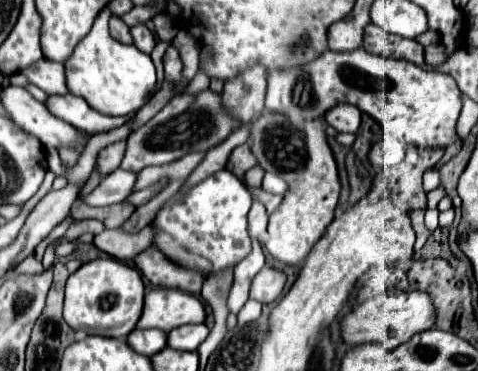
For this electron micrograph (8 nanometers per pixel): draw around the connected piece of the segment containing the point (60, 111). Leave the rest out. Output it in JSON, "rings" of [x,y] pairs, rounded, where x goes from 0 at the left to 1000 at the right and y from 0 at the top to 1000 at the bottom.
{"rings":[[[105,256],[96,267],[96,294],[113,305],[113,315],[155,337],[167,353],[180,353],[184,364],[226,353],[234,342],[259,337],[276,310],[259,315],[226,315],[205,299],[197,299],[172,261],[159,256]]]}

